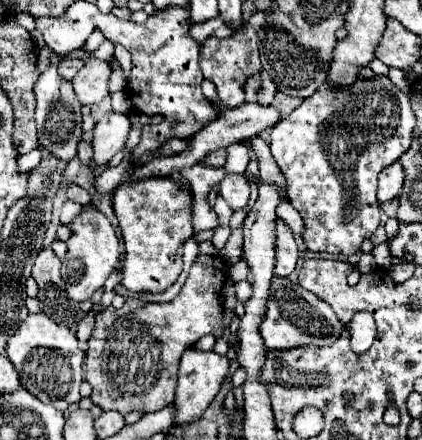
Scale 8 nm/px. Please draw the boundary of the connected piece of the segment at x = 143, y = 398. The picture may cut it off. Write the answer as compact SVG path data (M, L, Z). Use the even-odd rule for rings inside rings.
M202 254L196 259L210 259L208 264L194 262L180 294L164 304L148 304L142 300L126 300L122 308L106 308L96 314L96 326L88 340L86 374L92 384L92 402L104 412L116 410L122 416L142 410L154 412L170 406L176 394L178 362L184 350L204 334L222 336L222 304L220 292L228 280L228 265L220 254Z

